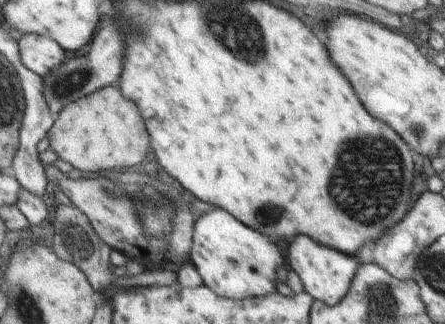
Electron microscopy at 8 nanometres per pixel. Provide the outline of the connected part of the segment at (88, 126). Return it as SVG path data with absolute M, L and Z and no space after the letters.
M117 85L105 86L91 95L68 103L57 115L51 131L50 148L59 159L71 163L79 171L87 173L112 173L117 171L136 170L146 161L145 155L151 153L150 135L141 111L134 101L129 101L120 92Z

